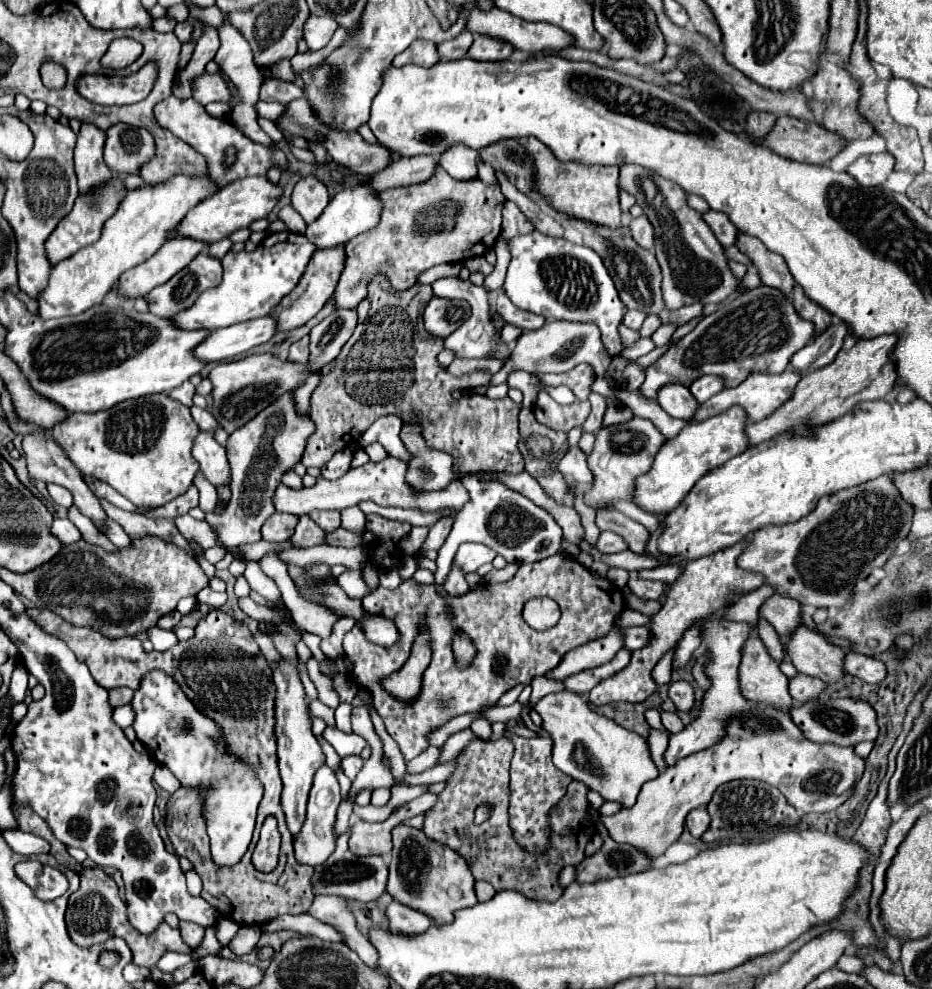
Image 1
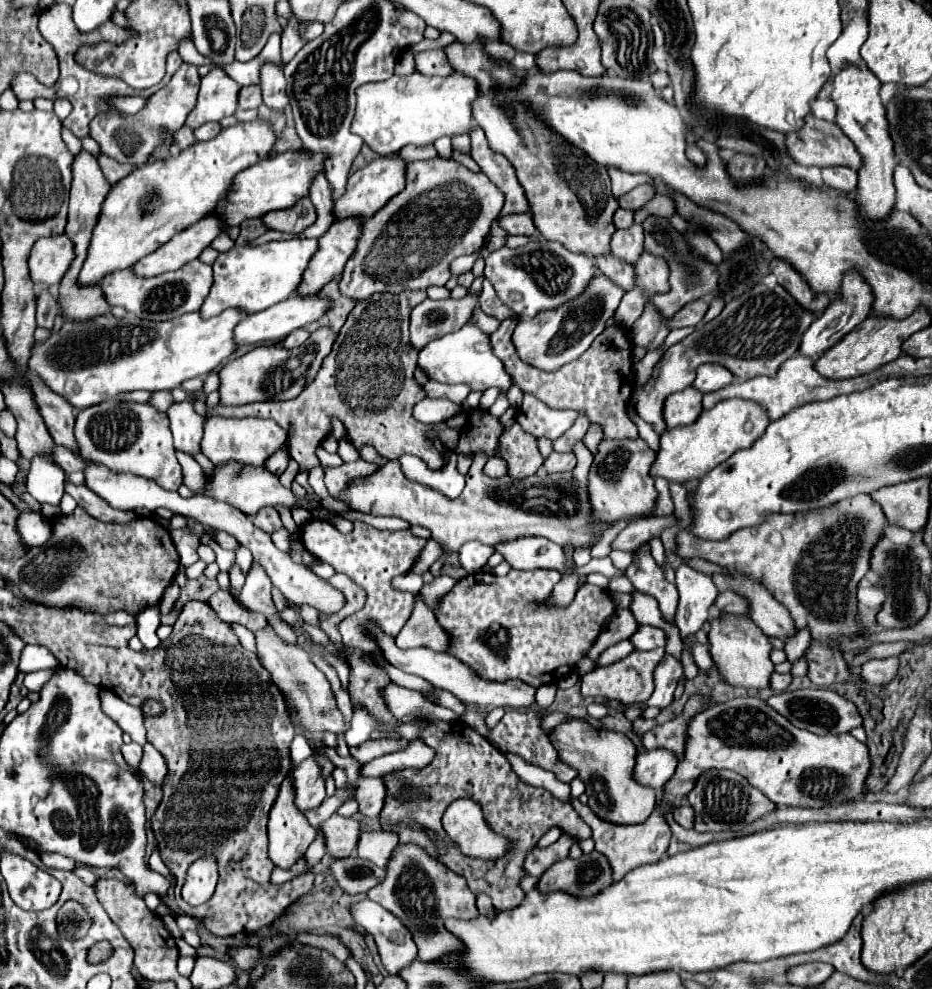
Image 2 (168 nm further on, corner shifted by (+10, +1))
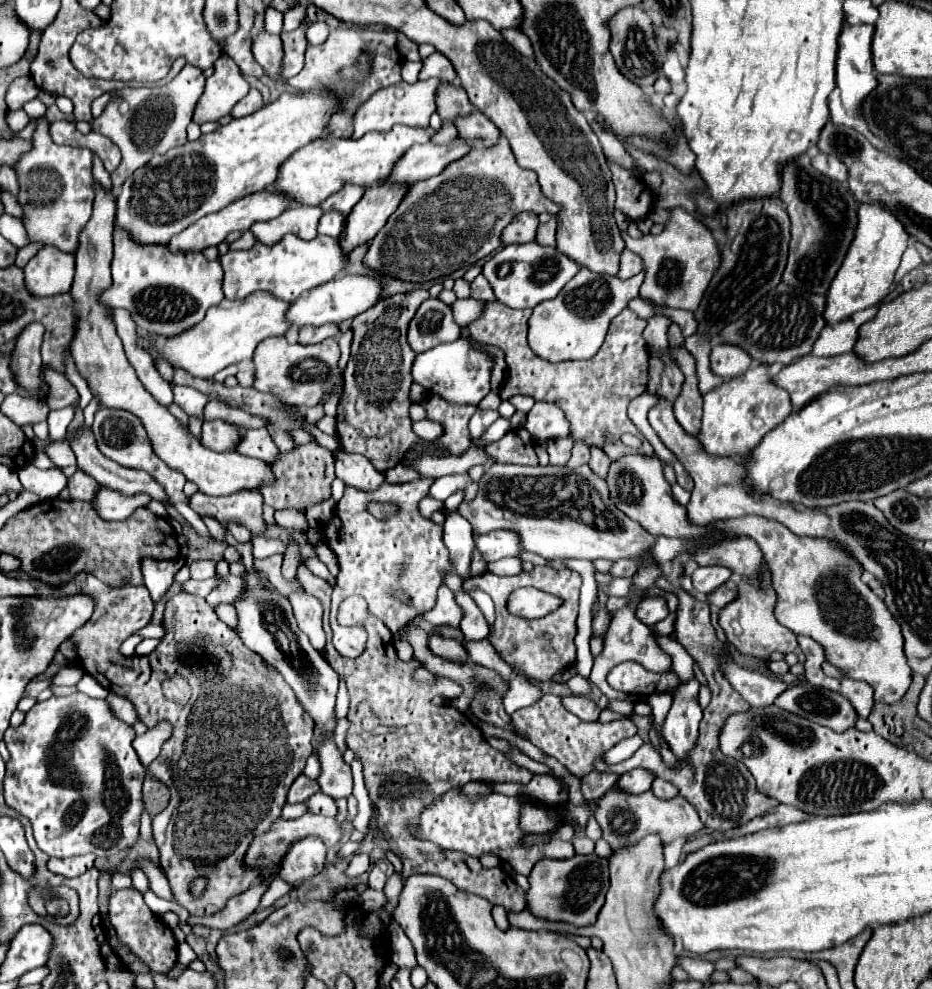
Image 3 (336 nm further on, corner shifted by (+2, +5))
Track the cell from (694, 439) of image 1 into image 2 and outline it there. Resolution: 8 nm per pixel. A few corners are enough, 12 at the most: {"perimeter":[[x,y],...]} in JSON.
{"perimeter":[[745,399],[719,401],[695,423],[661,433],[649,473],[697,481],[763,435]]}

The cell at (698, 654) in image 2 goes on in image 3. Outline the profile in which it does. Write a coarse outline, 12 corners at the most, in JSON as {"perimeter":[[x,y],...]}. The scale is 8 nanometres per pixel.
{"perimeter":[[723,665],[725,677],[751,707],[773,705],[787,683]]}

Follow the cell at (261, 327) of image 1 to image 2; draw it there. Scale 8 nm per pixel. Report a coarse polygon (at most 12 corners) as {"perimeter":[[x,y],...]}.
{"perimeter":[[289,299],[243,317],[233,329],[239,347],[283,339],[317,321],[329,301]]}

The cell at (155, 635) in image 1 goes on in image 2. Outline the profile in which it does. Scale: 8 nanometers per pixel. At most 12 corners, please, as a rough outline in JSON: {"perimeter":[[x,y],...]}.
{"perimeter":[[159,607],[137,615],[137,637],[145,649],[155,649]]}

